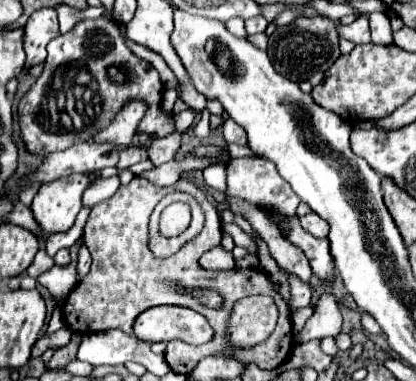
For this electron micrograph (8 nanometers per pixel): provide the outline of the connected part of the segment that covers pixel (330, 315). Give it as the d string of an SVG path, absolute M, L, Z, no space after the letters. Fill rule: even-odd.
M323 293L319 299L319 305L315 307L313 317L305 323L301 333L295 335L295 341L307 343L313 339L321 339L327 335L339 335L341 333L341 311L331 293Z

